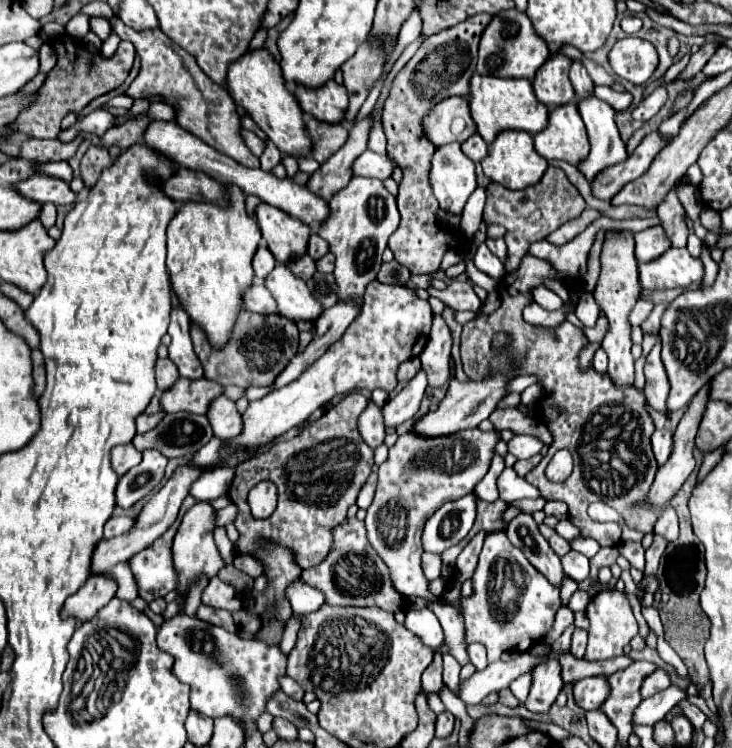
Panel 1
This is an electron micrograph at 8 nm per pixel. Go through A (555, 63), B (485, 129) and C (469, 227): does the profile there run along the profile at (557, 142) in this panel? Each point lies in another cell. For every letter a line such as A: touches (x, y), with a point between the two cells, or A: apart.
A: touches (561, 105)
B: touches (545, 125)
C: apart

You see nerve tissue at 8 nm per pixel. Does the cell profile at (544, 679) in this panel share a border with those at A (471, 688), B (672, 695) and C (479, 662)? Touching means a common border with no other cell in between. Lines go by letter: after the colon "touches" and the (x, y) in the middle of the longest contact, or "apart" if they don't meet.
A: touches (537, 663)
B: apart
C: apart

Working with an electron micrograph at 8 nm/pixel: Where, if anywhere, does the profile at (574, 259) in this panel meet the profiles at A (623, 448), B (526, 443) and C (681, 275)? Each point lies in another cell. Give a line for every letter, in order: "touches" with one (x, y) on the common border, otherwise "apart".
A: touches (553, 266)
B: apart
C: apart

